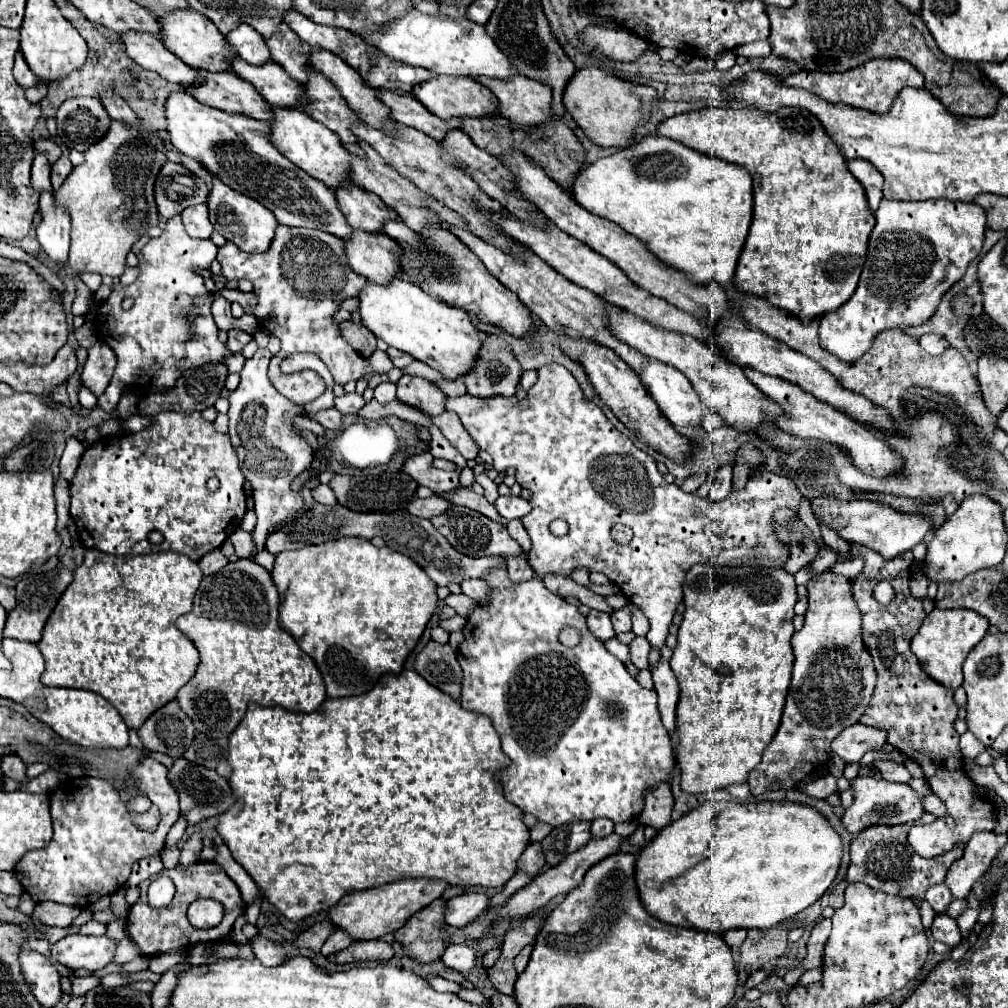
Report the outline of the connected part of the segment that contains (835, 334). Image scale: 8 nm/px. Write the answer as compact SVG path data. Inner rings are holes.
M884 198L874 216L876 226L868 242L868 258L856 292L844 306L840 306L840 310L836 310L836 314L824 314L820 320L822 348L846 362L854 362L864 352L868 352L878 332L888 328L918 326L926 322L934 314L944 292L964 276L968 264L982 252L984 244L986 214L974 202L948 202L945 198L896 202Z

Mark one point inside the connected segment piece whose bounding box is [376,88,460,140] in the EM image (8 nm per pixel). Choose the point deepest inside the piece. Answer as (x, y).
(407, 110)

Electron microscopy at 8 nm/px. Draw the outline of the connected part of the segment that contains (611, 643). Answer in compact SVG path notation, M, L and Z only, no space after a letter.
M610 638L610 640L606 642L606 648L608 648L616 658L620 658L624 664L626 664L626 662L630 662L628 646L626 646L626 644L622 644L618 638Z

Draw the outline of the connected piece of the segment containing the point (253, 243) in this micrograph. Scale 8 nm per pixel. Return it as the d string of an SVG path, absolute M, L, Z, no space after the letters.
M214 178L214 182L212 182L212 190L210 190L206 204L210 208L210 222L212 222L214 230L218 234L222 234L228 242L236 244L244 252L268 250L278 222L266 206L262 206L260 202L256 202L256 200L252 200L252 198L248 198L248 196L236 192L236 190L232 190L224 182L220 182L218 178Z

